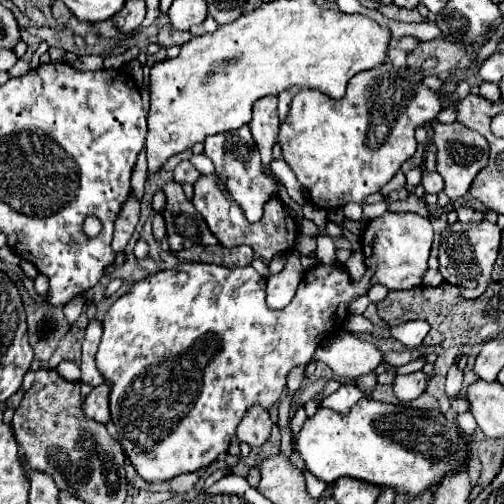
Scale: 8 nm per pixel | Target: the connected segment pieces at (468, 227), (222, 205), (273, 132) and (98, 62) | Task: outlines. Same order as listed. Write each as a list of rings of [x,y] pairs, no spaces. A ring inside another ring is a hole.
[[[489,220],[469,222],[469,224],[461,222],[449,224],[441,234],[439,242],[439,272],[447,282],[457,284],[465,298],[479,298],[491,280],[493,262],[499,252],[499,240],[501,240],[501,230],[495,222]],[[459,226],[463,226],[465,230],[459,230]]]
[[[211,174],[211,176],[201,176],[195,184],[195,194],[193,194],[193,204],[197,208],[197,212],[205,218],[209,230],[213,232],[213,236],[223,244],[223,246],[239,246],[239,244],[249,244],[253,248],[255,254],[259,254],[261,258],[265,258],[267,262],[275,256],[275,254],[285,254],[287,250],[291,252],[295,248],[295,240],[297,240],[297,234],[299,234],[299,228],[297,228],[297,222],[295,218],[291,218],[285,210],[285,206],[281,204],[279,198],[269,198],[267,204],[265,204],[265,212],[263,212],[263,218],[255,224],[249,224],[245,220],[245,214],[243,212],[237,212],[237,210],[231,210],[233,206],[233,198],[229,196],[227,188],[225,188],[225,182],[217,176],[217,174]]]
[[[265,96],[253,104],[253,118],[249,122],[257,150],[261,152],[263,164],[271,162],[271,146],[277,140],[279,118],[277,118],[277,98]]]
[[[81,56],[71,66],[79,68],[79,70],[101,70],[103,68],[103,58],[101,56]]]

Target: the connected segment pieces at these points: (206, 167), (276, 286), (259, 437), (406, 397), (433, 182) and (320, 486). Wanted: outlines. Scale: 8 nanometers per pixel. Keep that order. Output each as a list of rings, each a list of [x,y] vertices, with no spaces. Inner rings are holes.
[[[193,154],[193,156],[191,156],[191,164],[193,164],[201,174],[211,174],[211,172],[213,172],[213,162],[211,162],[205,154],[199,154],[199,156]]]
[[[291,252],[287,256],[285,268],[279,274],[271,274],[267,278],[267,306],[273,310],[283,310],[295,296],[299,282],[303,280],[305,270],[299,262],[299,252]]]
[[[251,406],[237,428],[237,438],[251,446],[261,446],[269,438],[271,428],[273,428],[273,422],[271,422],[269,410],[261,406]]]
[[[413,372],[407,376],[397,376],[393,382],[393,392],[401,402],[409,402],[419,398],[425,392],[429,376],[423,372]]]
[[[423,170],[423,176],[421,176],[421,186],[425,188],[427,194],[437,194],[441,188],[443,188],[443,180],[437,172],[431,172],[431,170]]]
[[[303,470],[303,474],[305,474],[305,480],[307,480],[307,492],[309,492],[313,498],[321,498],[321,494],[323,494],[325,488],[327,488],[327,484],[325,484],[323,480],[311,476],[307,470]]]

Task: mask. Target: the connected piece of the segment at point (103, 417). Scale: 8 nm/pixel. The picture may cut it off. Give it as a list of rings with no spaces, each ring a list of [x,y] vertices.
[[[107,382],[95,386],[87,394],[87,398],[83,400],[83,412],[85,412],[85,416],[89,416],[91,420],[97,420],[101,424],[105,424],[109,420],[109,384]]]

